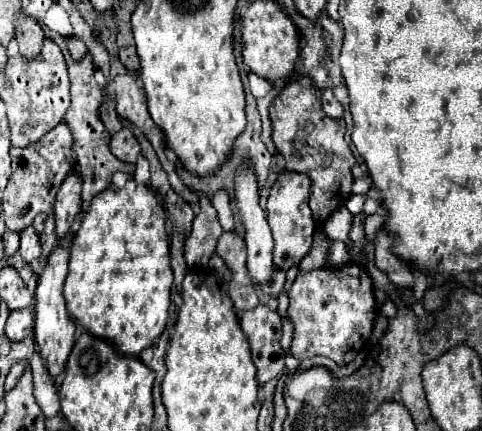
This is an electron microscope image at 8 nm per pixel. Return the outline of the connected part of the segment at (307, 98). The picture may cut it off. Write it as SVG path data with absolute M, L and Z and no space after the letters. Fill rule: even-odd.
M296 78L292 80L274 100L270 108L270 118L274 126L272 140L276 144L276 150L284 158L284 166L288 172L300 172L306 174L312 182L312 194L310 194L310 208L316 224L322 224L334 210L344 206L350 198L350 186L354 182L352 178L352 166L354 156L350 146L344 140L346 124L344 120L332 120L324 114L320 104L320 92L312 86L310 78ZM312 124L314 128L310 132L304 132L304 126Z

